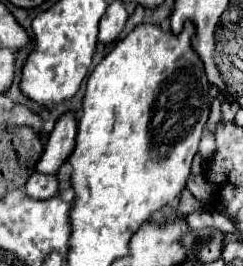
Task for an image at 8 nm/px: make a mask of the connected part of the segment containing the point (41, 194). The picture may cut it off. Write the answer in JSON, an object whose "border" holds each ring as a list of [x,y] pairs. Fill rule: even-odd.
{"border":[[[32,173],[32,177],[26,183],[26,195],[38,201],[50,199],[58,193],[58,181],[54,175],[42,175],[42,173]]]}

